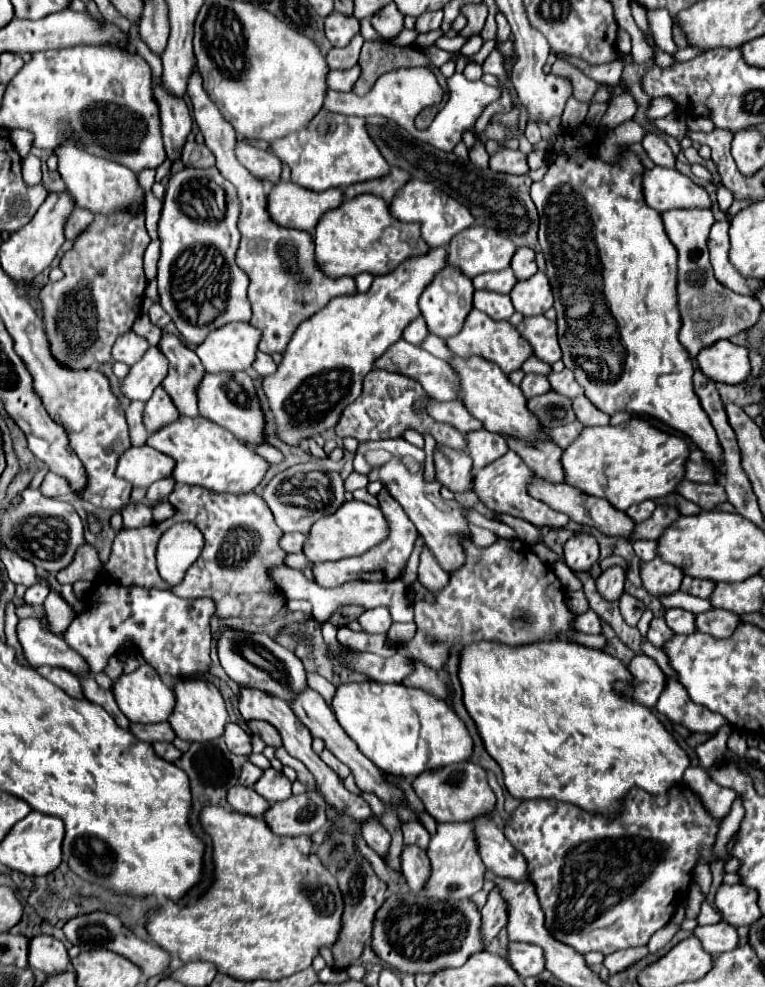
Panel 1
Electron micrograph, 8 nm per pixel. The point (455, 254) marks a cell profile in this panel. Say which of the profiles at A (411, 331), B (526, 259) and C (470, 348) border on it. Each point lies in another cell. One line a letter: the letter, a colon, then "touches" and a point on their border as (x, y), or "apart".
A: apart
B: touches (512, 256)
C: apart

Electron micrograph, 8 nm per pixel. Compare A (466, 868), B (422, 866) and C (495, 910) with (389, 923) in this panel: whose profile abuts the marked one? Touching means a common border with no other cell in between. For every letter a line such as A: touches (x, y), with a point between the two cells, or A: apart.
A: touches (445, 899)
B: touches (413, 892)
C: touches (480, 928)

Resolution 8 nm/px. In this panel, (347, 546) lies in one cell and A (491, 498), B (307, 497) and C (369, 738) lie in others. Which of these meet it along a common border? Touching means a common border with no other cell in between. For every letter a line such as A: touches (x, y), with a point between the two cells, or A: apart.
A: apart
B: touches (325, 515)
C: apart

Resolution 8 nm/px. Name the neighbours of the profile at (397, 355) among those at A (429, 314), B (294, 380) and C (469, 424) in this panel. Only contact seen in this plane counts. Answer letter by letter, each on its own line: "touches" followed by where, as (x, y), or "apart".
A: apart
B: touches (386, 350)
C: touches (446, 401)

